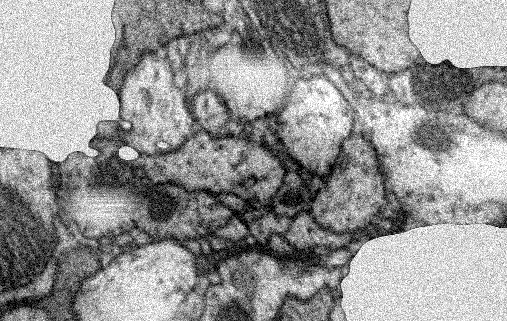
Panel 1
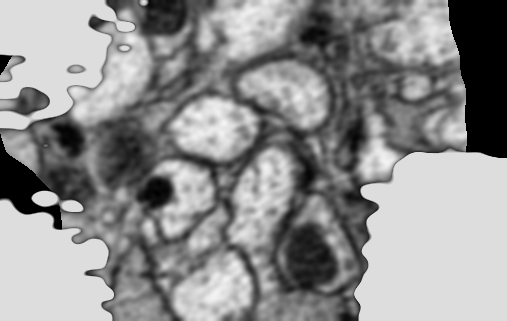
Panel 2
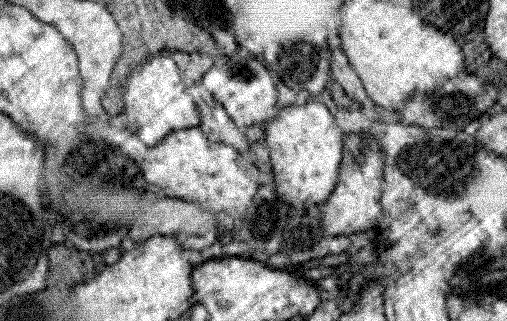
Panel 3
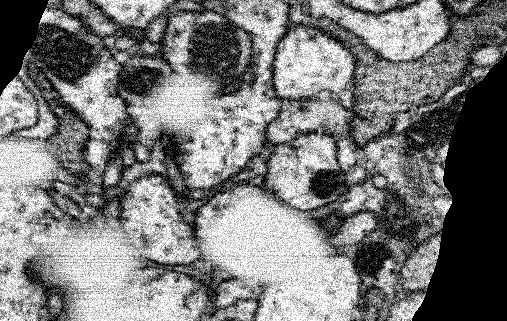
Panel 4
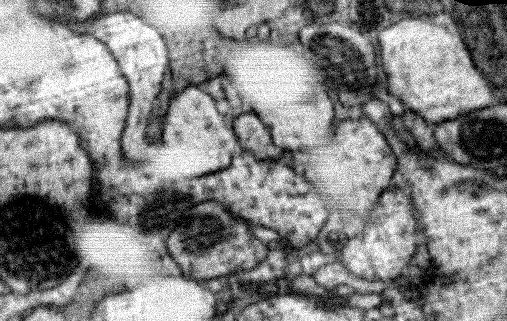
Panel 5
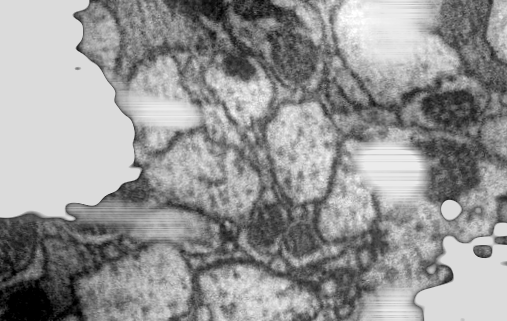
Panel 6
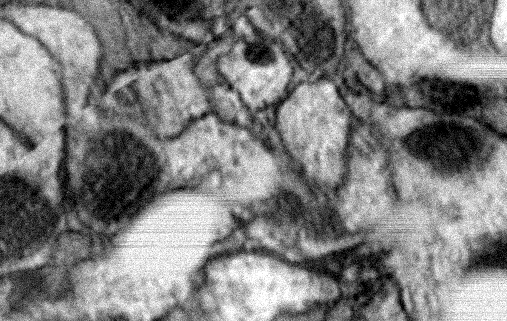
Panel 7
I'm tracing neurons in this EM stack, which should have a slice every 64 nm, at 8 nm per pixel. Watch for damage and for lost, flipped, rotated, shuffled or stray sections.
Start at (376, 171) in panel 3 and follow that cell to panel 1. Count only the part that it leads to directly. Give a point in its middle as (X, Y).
(354, 196)

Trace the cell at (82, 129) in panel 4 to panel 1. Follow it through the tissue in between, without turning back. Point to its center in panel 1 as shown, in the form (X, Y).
(314, 315)

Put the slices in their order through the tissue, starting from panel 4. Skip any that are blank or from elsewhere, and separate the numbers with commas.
4, 2, 5, 1, 7, 6, 3

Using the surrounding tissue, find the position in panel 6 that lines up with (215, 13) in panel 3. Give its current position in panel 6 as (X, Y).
(213, 9)

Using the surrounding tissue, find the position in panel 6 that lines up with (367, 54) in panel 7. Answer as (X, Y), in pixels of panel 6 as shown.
(350, 66)

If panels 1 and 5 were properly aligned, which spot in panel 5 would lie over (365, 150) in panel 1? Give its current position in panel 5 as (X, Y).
(404, 201)

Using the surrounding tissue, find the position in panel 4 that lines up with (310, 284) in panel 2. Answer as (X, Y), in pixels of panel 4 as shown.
(227, 28)

